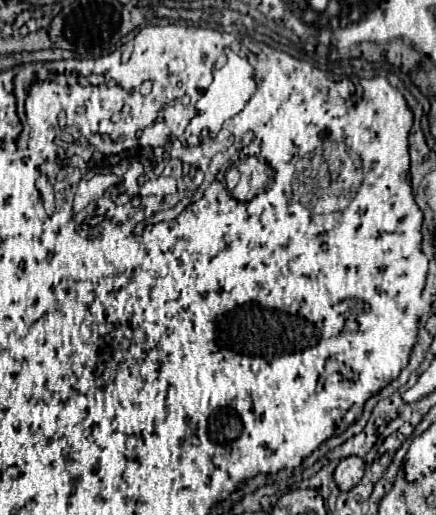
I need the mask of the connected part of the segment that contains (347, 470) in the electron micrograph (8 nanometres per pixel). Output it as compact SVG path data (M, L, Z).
M361 457L341 459L337 469L335 469L335 483L337 483L337 487L341 491L353 489L361 481L363 471L365 471L365 461Z

